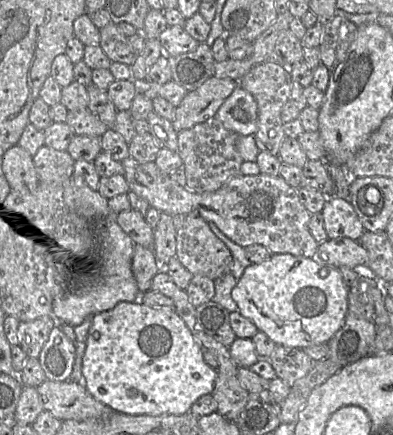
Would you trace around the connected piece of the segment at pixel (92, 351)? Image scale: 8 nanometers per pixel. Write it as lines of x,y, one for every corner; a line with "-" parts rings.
141,301
119,302
112,309
97,313
93,316
87,335
85,353
82,359
82,375
84,386
88,392
100,403
110,409
130,415
182,415
190,411
193,403
205,394
211,394
214,389
217,370
211,368
203,358
203,349
194,338
192,332
176,312
175,307
147,306

